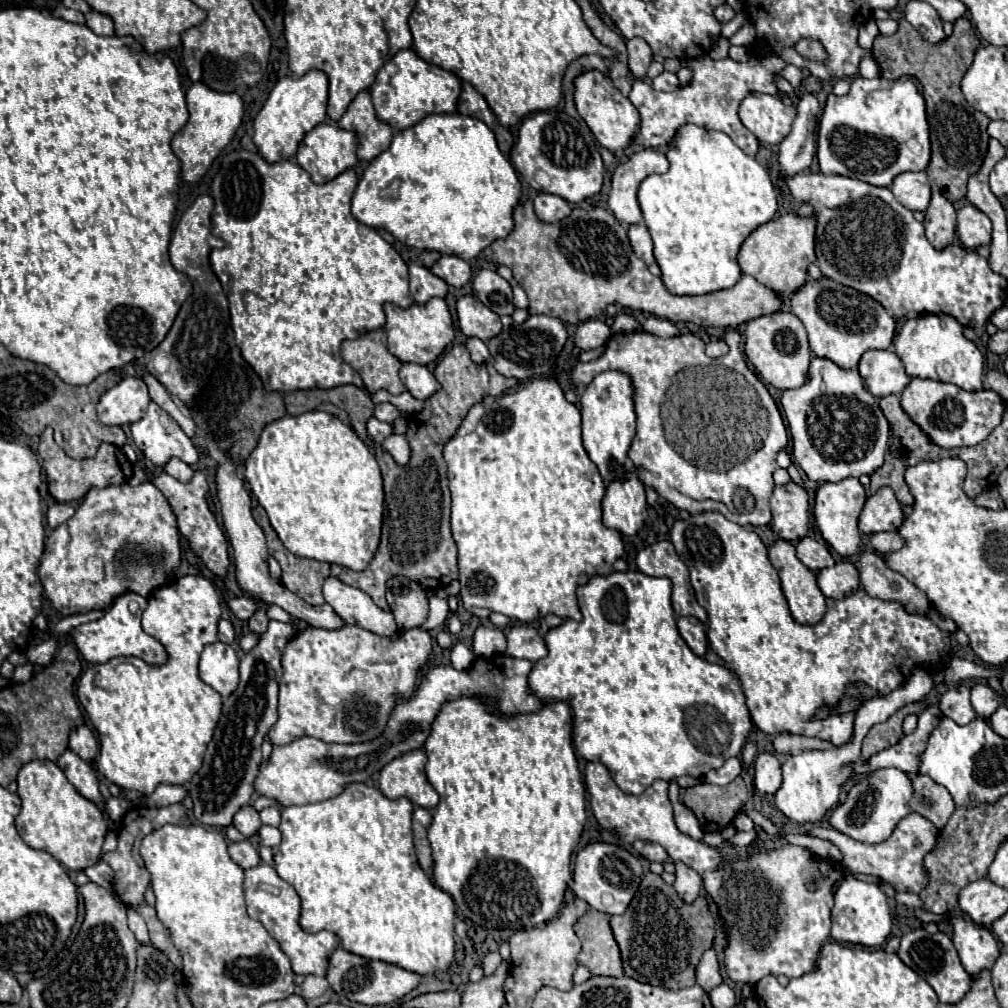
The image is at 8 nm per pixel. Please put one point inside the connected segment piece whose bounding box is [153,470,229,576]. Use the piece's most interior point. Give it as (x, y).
(196, 522)

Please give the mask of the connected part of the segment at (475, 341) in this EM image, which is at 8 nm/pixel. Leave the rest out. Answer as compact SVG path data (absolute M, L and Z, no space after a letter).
M469 338L469 340L467 340L467 348L469 348L469 352L471 352L471 358L473 358L477 364L481 364L481 362L485 362L485 360L489 358L489 350L487 350L485 342L481 342L479 338Z

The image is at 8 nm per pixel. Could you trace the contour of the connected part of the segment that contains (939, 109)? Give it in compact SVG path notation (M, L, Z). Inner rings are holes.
M903 18L899 20L899 28L893 36L877 34L871 54L881 66L881 76L887 80L895 80L897 76L915 76L923 84L923 96L927 102L927 120L931 128L931 162L927 166L929 180L941 190L941 194L949 200L961 200L967 192L967 178L975 174L983 158L987 154L989 134L987 124L989 118L977 110L973 110L959 88L959 82L965 70L971 66L975 50L979 48L979 36L967 18L959 18L955 22L953 34L941 44L925 42L917 30Z

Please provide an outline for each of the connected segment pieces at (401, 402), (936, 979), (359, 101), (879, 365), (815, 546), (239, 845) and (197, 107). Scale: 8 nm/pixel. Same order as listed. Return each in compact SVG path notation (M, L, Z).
M381 390L381 398L377 398L377 396L373 396L371 398L375 404L379 404L379 402L391 402L397 410L401 410L401 414L415 414L417 410L421 410L423 408L423 402L421 400L415 400L409 392L403 392L403 394L399 394L399 396L393 396L393 394L389 394L387 390Z
M919 928L919 930L911 930L909 934L905 934L901 938L901 948L899 948L899 958L911 968L915 970L919 976L923 976L927 980L927 984L935 990L935 994L939 996L939 1002L943 1004L957 1004L965 998L965 994L971 990L971 976L965 972L965 968L961 966L959 954L951 942L949 936L945 936L943 932L937 934L929 934L927 930Z
M361 92L349 104L341 124L337 122L337 126L357 134L357 158L365 162L385 152L393 140L393 130L377 118L369 92Z
M867 350L859 360L859 374L875 398L901 394L911 380L899 356L891 350Z
M801 538L801 540L797 542L795 550L797 550L797 558L799 558L809 570L813 570L813 572L835 564L829 548L827 548L825 544L819 544L819 542L813 540L813 538Z
M231 842L229 844L229 856L233 858L233 862L237 862L241 868L253 868L261 862L259 852L253 844L247 842Z
M195 82L187 90L187 108L189 108L189 120L187 124L173 136L171 148L181 160L181 172L185 182L197 182L211 166L211 162L219 156L219 152L231 142L235 130L241 124L243 116L243 100L237 92L221 94L215 90L209 90L203 82Z

